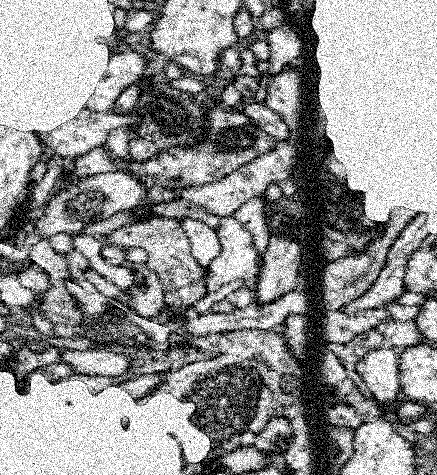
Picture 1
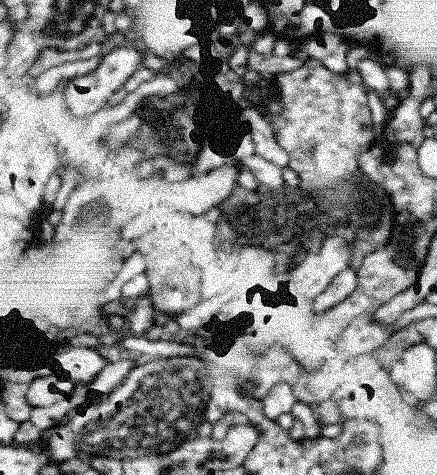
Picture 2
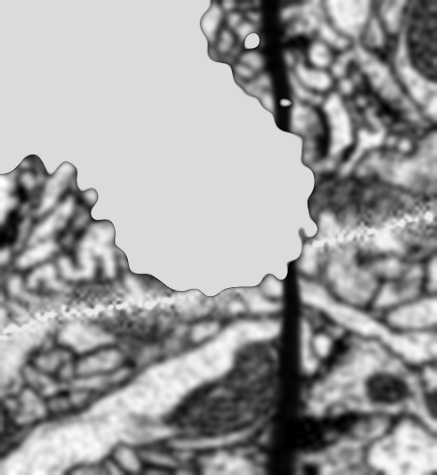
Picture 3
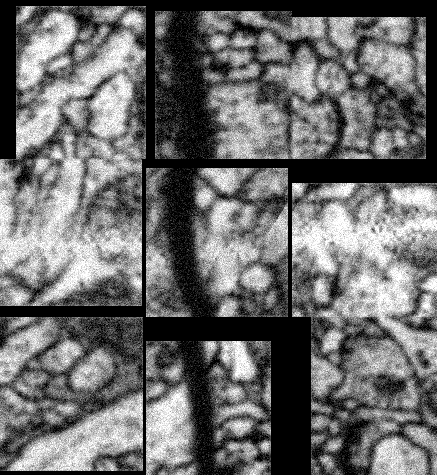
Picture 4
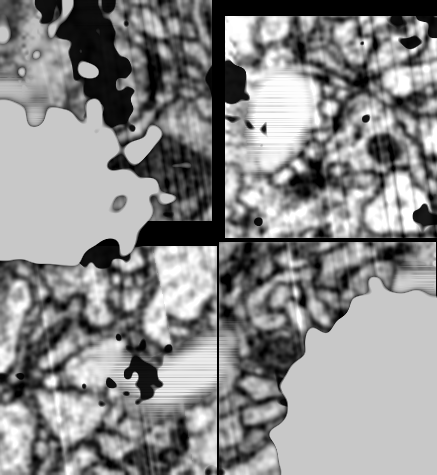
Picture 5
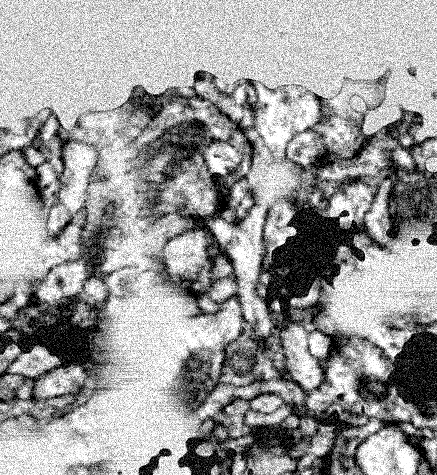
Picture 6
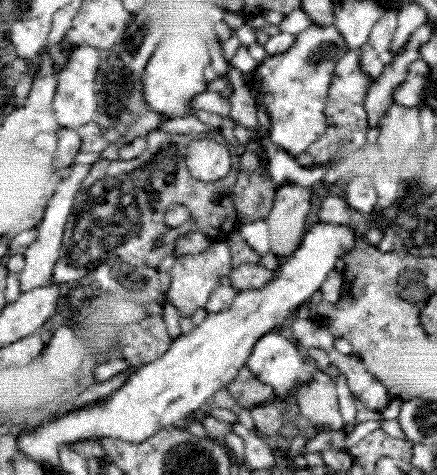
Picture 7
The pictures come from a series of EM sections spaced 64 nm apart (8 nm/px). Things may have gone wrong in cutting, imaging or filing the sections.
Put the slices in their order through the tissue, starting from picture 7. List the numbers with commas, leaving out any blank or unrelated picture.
7, 4, 6, 3, 5, 1, 2

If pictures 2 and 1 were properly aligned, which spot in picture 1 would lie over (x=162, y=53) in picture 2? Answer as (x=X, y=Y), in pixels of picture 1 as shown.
(x=179, y=54)

